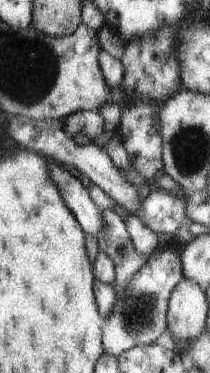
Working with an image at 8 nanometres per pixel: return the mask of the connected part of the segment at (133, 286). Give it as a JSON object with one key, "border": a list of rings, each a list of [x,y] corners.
{"border":[[[172,250],[154,251],[130,276],[124,290],[115,296],[110,314],[101,324],[104,353],[117,357],[136,345],[153,343],[167,325],[167,302],[175,284],[183,277],[181,260]]]}

